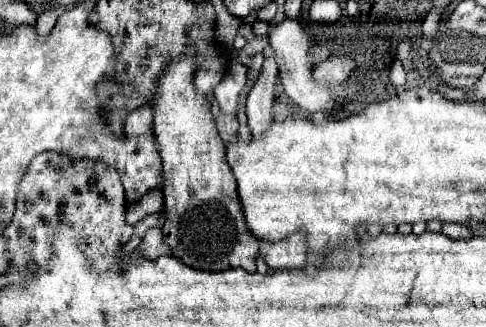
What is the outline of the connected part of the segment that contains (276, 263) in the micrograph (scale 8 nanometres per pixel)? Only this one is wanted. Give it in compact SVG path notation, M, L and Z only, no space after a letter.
M292 233L280 241L268 243L260 241L260 257L272 269L302 269L306 265L306 237L302 233Z

